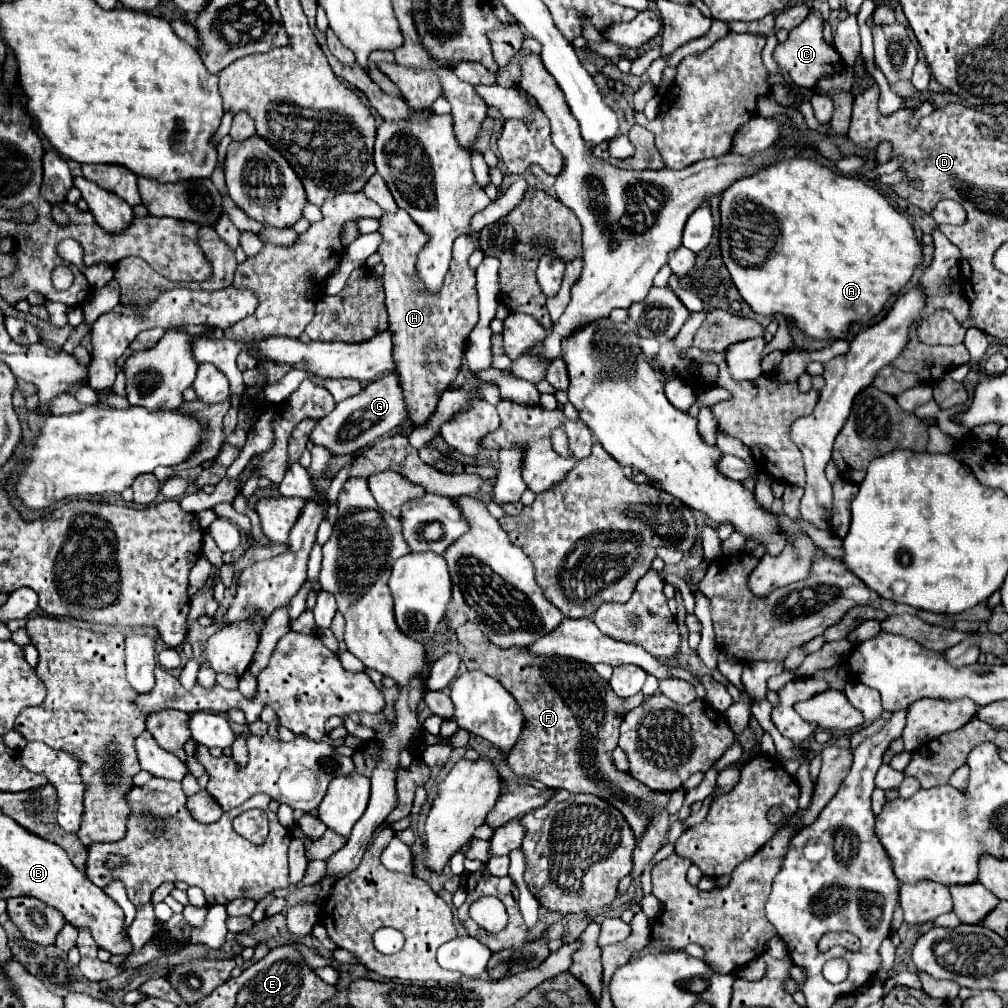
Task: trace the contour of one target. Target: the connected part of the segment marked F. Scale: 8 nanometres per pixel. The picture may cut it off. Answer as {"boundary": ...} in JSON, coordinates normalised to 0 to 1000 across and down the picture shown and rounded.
{"boundary":[[[462,617],[452,623],[460,639],[458,657],[464,665],[478,665],[492,673],[512,692],[520,706],[520,724],[504,748],[504,760],[512,770],[534,774],[544,782],[589,788],[611,800],[623,813],[629,829],[635,831],[645,810],[661,802],[665,788],[647,786],[627,770],[613,766],[607,758],[605,742],[613,740],[615,718],[619,710],[637,698],[639,690],[613,692],[605,681],[581,657],[567,653],[536,653],[524,649],[524,643],[494,643],[470,621]]]}

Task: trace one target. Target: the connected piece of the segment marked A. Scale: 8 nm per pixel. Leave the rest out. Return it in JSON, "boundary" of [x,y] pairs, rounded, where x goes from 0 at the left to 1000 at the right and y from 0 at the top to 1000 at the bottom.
{"boundary":[[[790,157],[790,159],[768,161],[760,167],[756,167],[750,175],[742,175],[742,177],[736,177],[736,179],[728,181],[716,192],[714,212],[716,212],[714,246],[716,246],[718,262],[724,268],[724,274],[728,278],[728,284],[732,286],[734,294],[744,302],[744,306],[750,312],[756,312],[756,313],[762,313],[762,315],[766,315],[770,312],[776,312],[780,317],[786,317],[788,323],[794,329],[798,329],[804,337],[835,337],[835,335],[839,335],[839,331],[843,327],[843,321],[852,320],[855,323],[860,323],[864,315],[879,304],[879,300],[897,286],[897,282],[905,276],[907,268],[915,262],[915,244],[907,234],[905,222],[893,210],[889,210],[875,192],[871,192],[867,187],[863,187],[855,179],[835,175],[835,173],[827,173],[825,169],[813,165],[808,159]]]}

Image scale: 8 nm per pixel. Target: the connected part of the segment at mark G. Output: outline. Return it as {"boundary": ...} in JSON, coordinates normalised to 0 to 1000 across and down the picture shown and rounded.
{"boundary":[[[387,369],[385,373],[367,379],[357,391],[343,395],[333,401],[333,405],[313,419],[312,427],[308,429],[308,437],[313,442],[321,442],[323,446],[329,446],[329,450],[347,450],[357,444],[369,442],[379,433],[389,431],[399,419],[403,417],[403,401],[399,395],[399,383],[393,369]]]}

